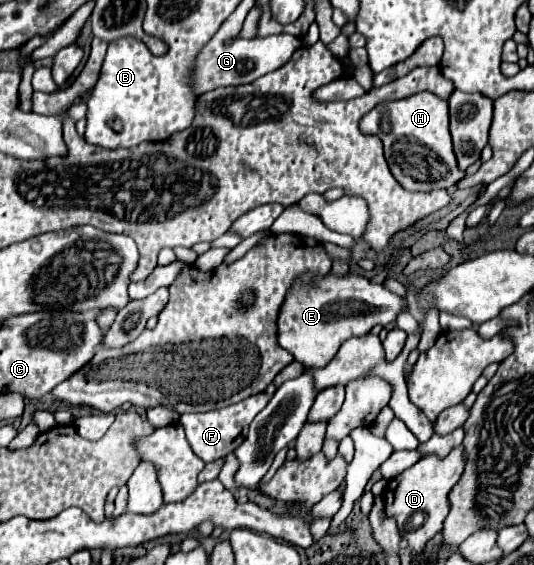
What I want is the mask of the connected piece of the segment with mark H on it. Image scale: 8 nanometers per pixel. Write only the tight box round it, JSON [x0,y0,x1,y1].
[358,93,466,191]

